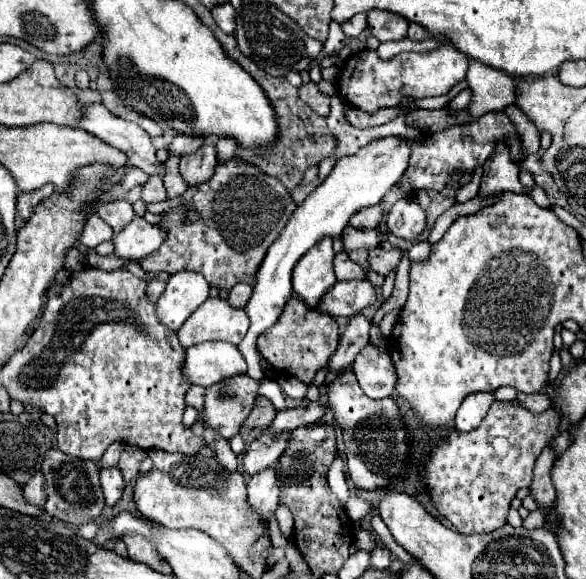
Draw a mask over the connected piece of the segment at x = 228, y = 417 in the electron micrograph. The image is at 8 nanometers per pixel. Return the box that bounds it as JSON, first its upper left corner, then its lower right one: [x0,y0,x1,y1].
[200,376,258,438]

